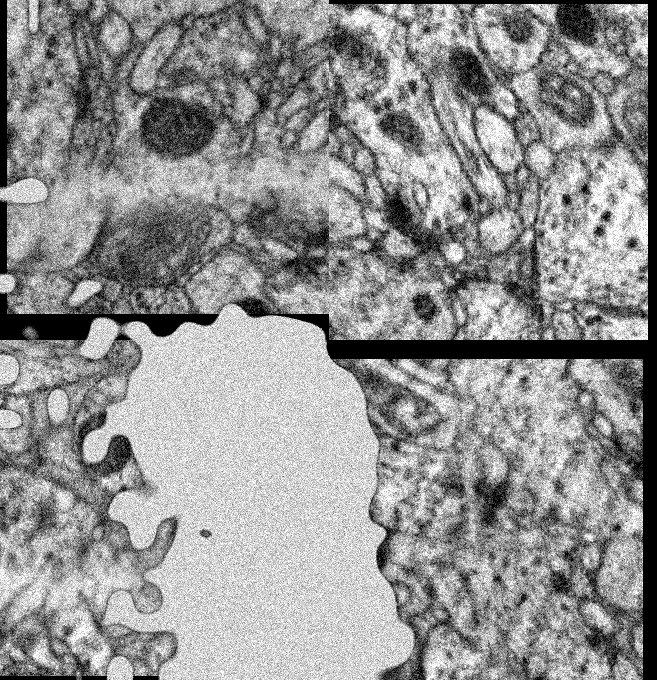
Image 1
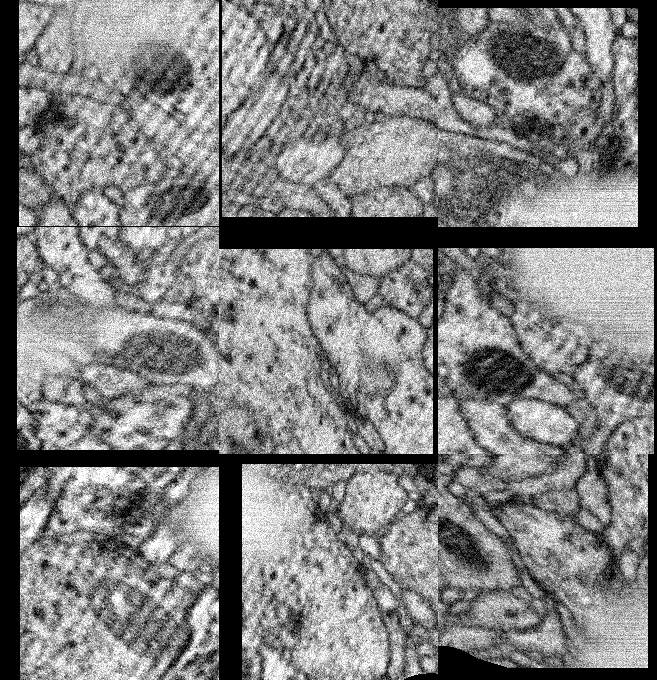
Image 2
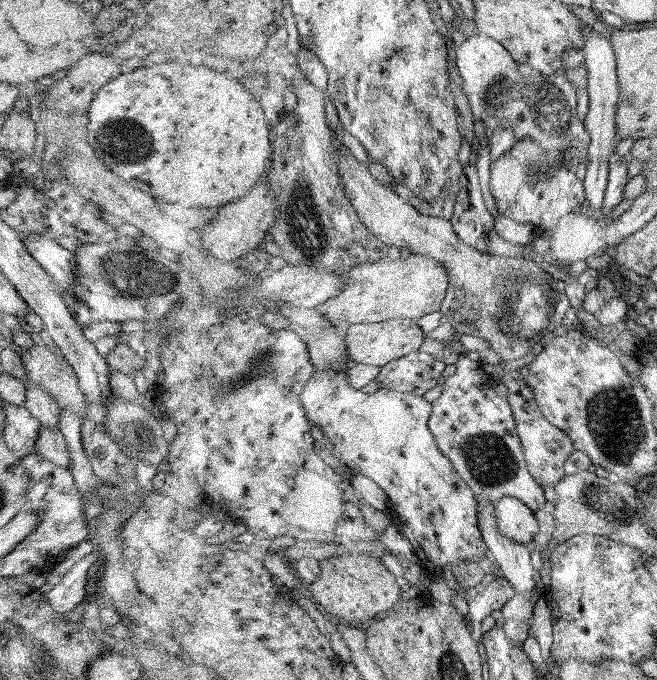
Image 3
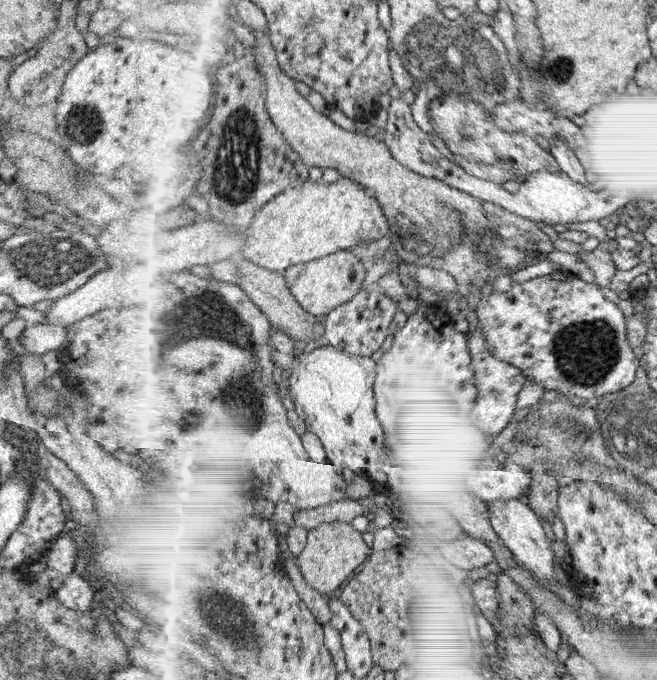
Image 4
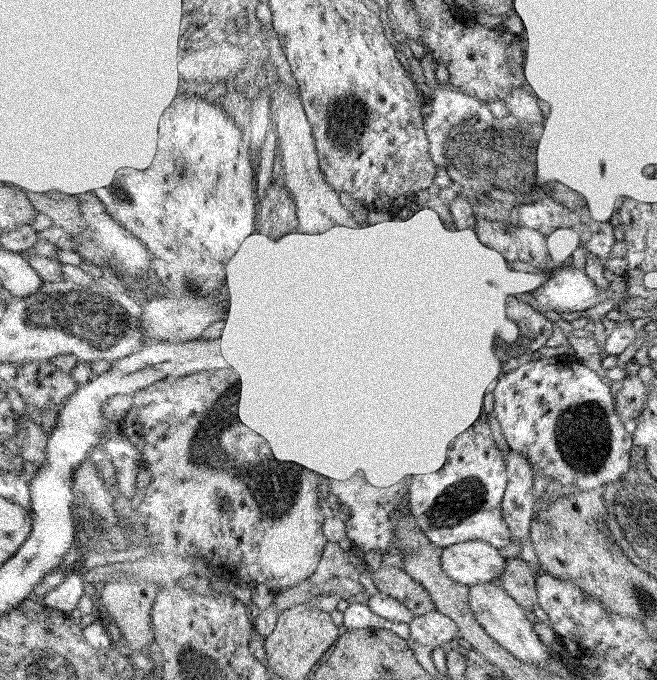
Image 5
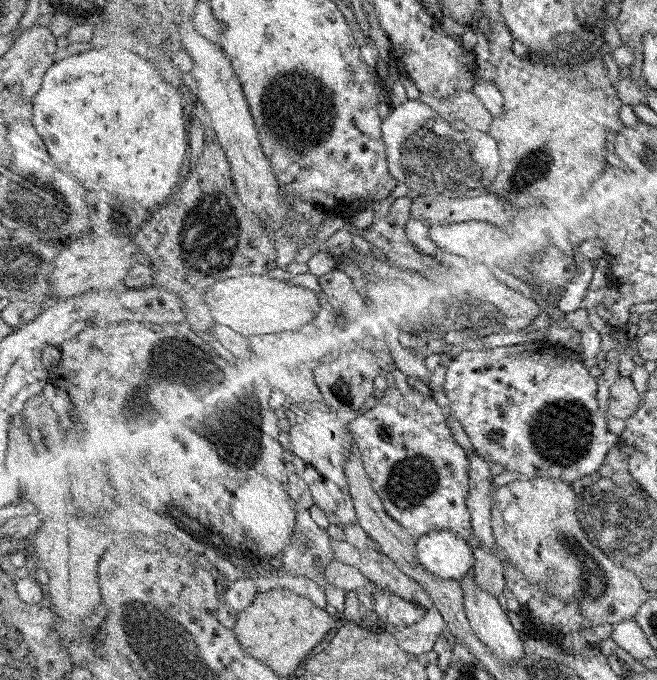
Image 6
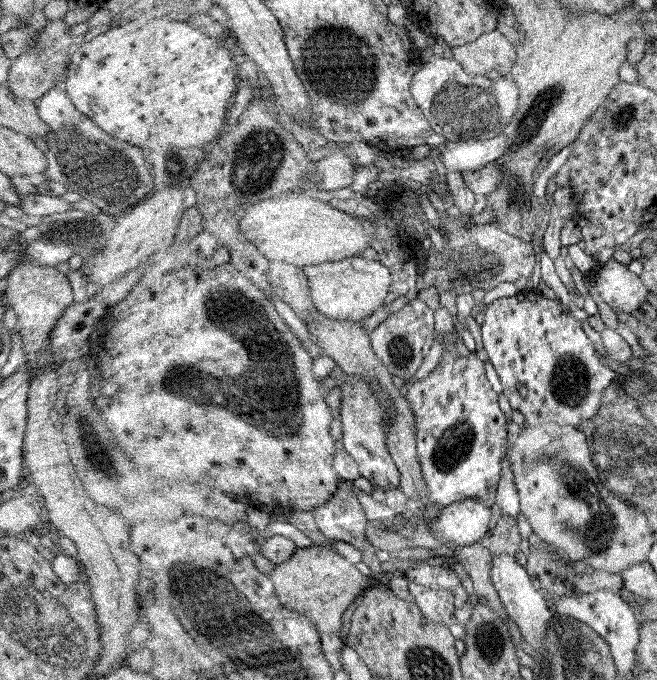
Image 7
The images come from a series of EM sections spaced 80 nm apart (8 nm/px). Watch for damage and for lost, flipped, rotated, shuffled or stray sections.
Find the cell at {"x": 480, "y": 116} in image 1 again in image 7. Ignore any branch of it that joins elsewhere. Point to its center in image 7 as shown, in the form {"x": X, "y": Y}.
{"x": 466, "y": 522}

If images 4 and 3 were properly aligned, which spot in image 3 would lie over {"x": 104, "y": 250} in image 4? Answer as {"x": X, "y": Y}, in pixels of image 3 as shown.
{"x": 173, "y": 271}

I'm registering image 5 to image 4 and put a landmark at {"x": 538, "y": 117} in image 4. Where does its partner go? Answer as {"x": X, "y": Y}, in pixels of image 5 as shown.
{"x": 577, "y": 215}

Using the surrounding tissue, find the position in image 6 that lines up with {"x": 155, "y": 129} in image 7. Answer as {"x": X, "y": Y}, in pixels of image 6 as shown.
{"x": 106, "y": 170}

